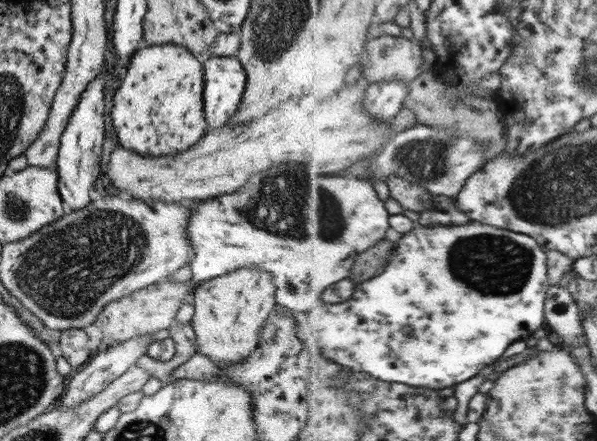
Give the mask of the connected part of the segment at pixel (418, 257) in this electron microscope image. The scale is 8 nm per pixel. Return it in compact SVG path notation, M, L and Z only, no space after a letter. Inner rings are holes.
M472 220L471 222L465 225L436 225L435 227L425 227L421 225L417 225L413 231L409 233L405 233L403 235L397 236L395 235L395 243L396 243L396 251L388 264L385 266L385 271L381 271L381 275L379 277L373 277L371 281L364 281L360 284L356 284L356 288L354 294L351 296L351 299L341 303L327 303L322 302L321 305L317 306L315 304L308 307L305 311L305 321L307 323L311 323L311 325L321 325L321 343L319 347L323 347L323 353L321 354L322 359L331 360L335 363L339 363L347 368L352 368L356 372L367 372L371 374L373 377L378 377L383 381L390 381L391 383L401 383L405 385L411 385L411 387L421 387L421 389L429 389L429 390L441 390L449 387L455 387L459 383L463 383L463 381L467 381L467 379L471 379L471 377L475 377L481 369L485 369L485 366L491 365L491 363L495 363L499 357L501 357L501 353L505 353L507 349L509 349L509 345L513 345L515 341L524 341L533 335L539 327L543 327L546 317L545 313L545 297L548 296L549 288L552 286L550 284L550 279L548 276L548 254L543 246L534 238L532 235L517 233L508 229L493 227L493 225L482 225L478 221Z

